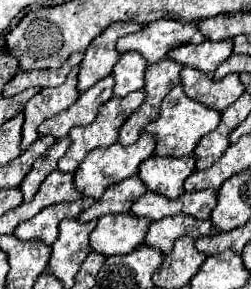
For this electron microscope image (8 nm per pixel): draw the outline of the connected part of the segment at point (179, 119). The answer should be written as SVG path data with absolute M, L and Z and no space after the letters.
M175 86L161 102L161 112L155 120L151 120L143 132L153 134L157 146L155 146L155 156L171 156L171 158L181 158L193 152L193 148L197 146L197 142L213 132L219 126L219 118L221 114L217 110L205 108L203 104L195 104L193 100L189 100L183 92L181 86Z

